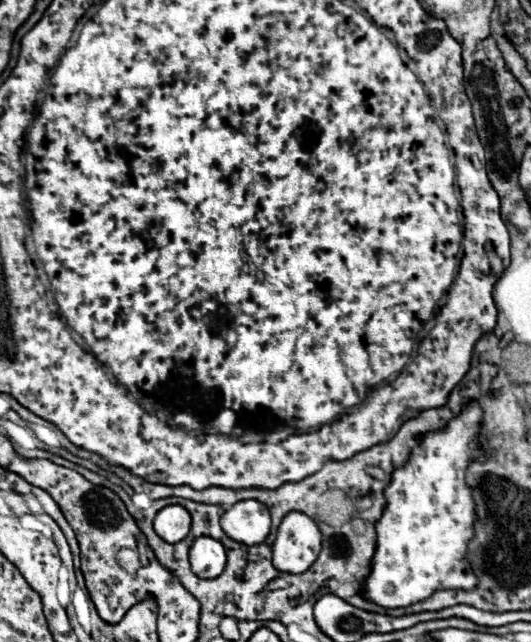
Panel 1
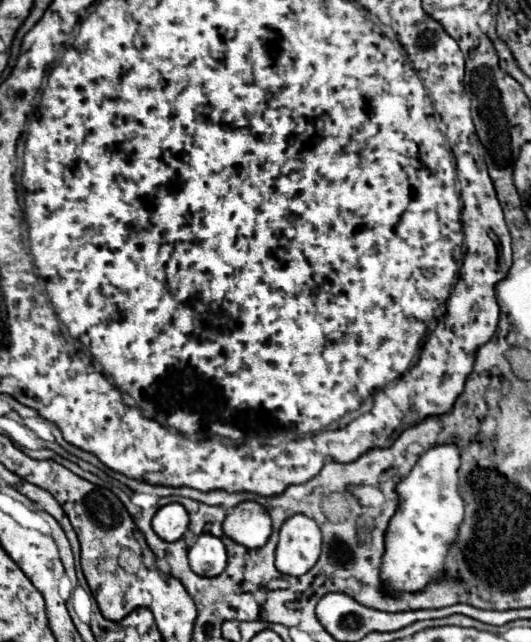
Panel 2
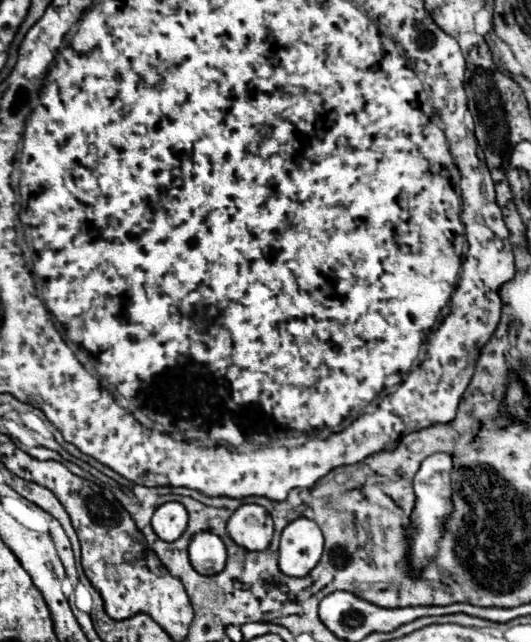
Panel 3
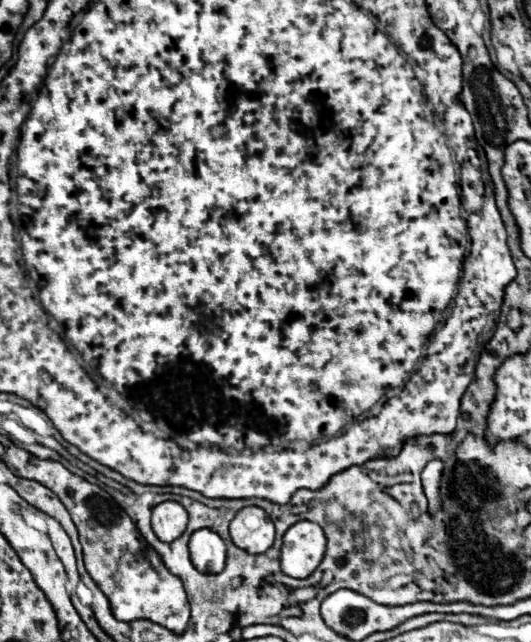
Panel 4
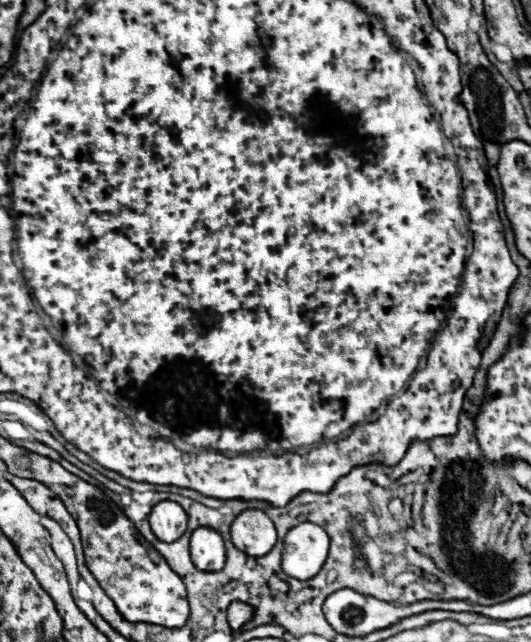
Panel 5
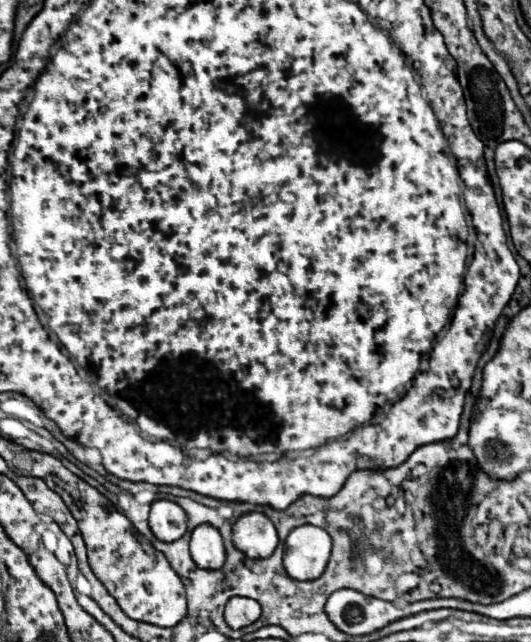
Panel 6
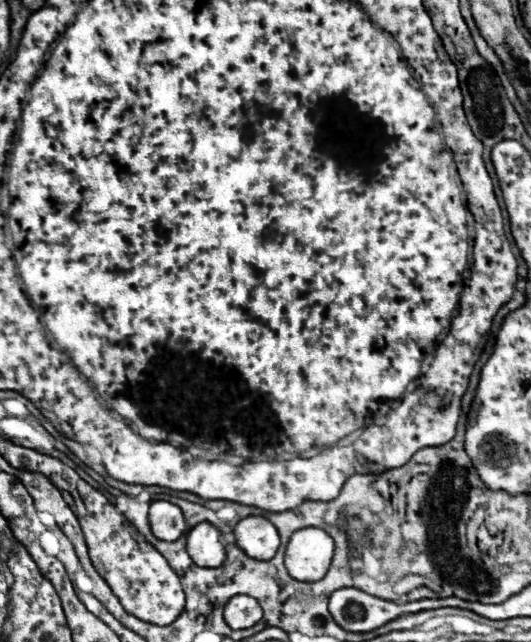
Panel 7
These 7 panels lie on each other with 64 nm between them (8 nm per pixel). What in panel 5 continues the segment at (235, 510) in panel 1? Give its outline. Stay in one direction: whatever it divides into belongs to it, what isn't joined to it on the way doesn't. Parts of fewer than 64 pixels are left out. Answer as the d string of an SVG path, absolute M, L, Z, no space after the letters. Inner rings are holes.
M244 510L232 522L232 542L248 556L266 556L276 544L276 528L262 510Z

